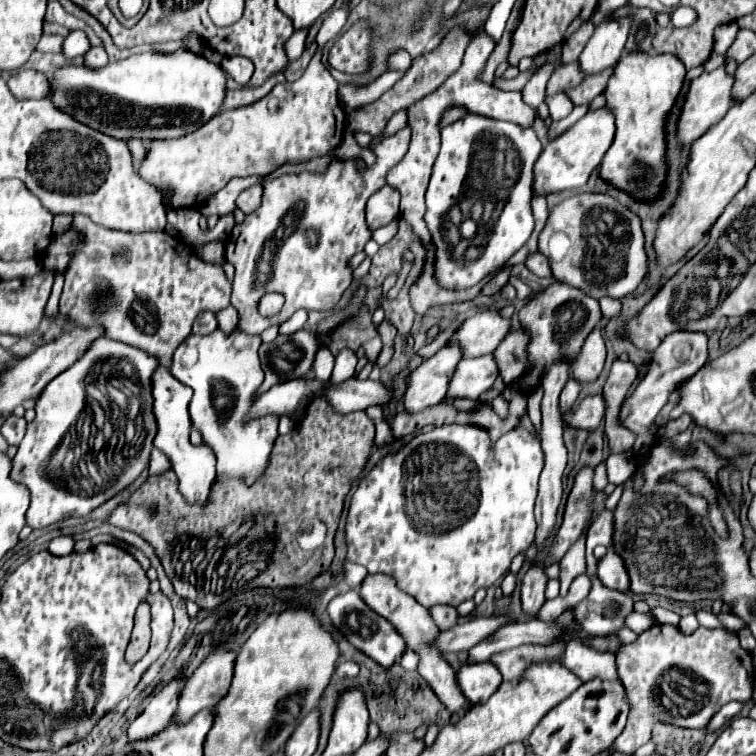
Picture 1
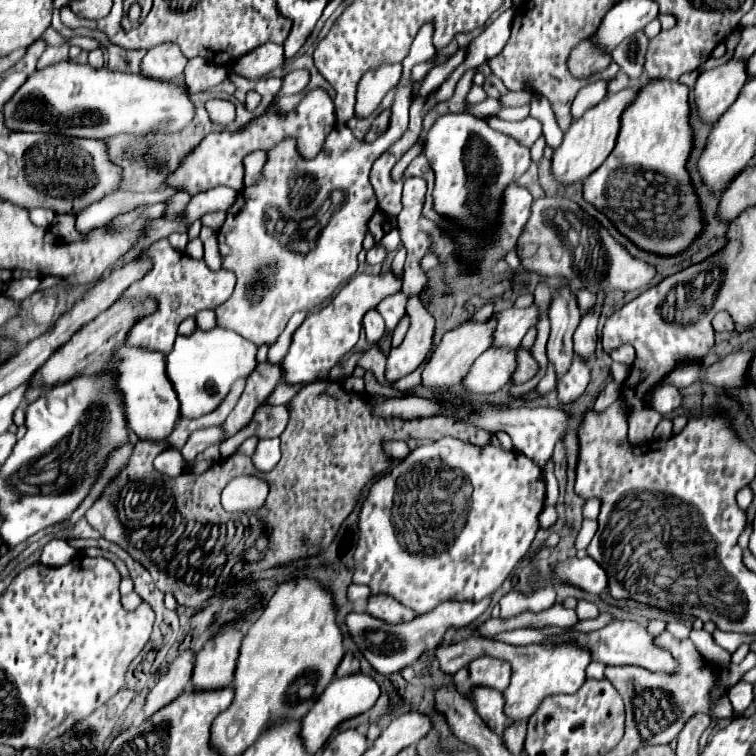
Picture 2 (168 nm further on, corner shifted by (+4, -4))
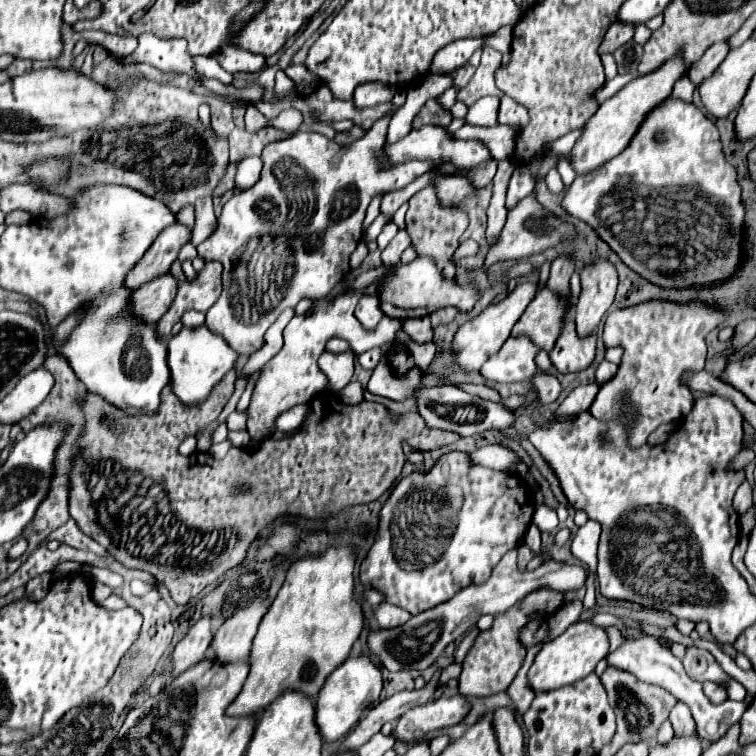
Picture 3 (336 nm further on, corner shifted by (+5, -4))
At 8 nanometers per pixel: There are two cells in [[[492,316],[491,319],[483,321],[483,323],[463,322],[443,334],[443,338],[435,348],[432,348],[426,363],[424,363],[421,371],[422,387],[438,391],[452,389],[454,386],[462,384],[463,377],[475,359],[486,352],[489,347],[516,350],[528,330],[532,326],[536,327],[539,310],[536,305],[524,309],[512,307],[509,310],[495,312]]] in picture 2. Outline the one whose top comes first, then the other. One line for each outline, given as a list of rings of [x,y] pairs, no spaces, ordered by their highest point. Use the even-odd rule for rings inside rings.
[[[536,305],[524,309],[512,307],[509,310],[495,312],[492,316],[496,321],[496,327],[492,334],[492,347],[514,351],[528,330],[532,326],[536,327],[539,310]]]
[[[491,318],[483,321],[483,323],[476,324],[466,321],[445,332],[439,344],[432,348],[426,363],[424,363],[421,371],[422,387],[443,391],[462,384],[463,377],[467,374],[475,359],[486,352],[489,347],[492,347],[492,334],[495,327],[495,318]]]

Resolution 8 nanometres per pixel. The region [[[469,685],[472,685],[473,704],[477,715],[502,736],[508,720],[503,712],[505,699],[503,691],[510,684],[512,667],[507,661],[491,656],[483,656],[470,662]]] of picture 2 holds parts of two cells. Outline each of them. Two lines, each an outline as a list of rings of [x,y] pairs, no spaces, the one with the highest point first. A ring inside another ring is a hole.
[[[483,656],[470,662],[469,685],[472,687],[489,687],[503,693],[510,684],[512,667],[507,661],[491,656]]]
[[[473,687],[473,704],[477,715],[494,730],[497,735],[502,736],[508,720],[503,712],[505,699],[503,693],[489,687]]]

